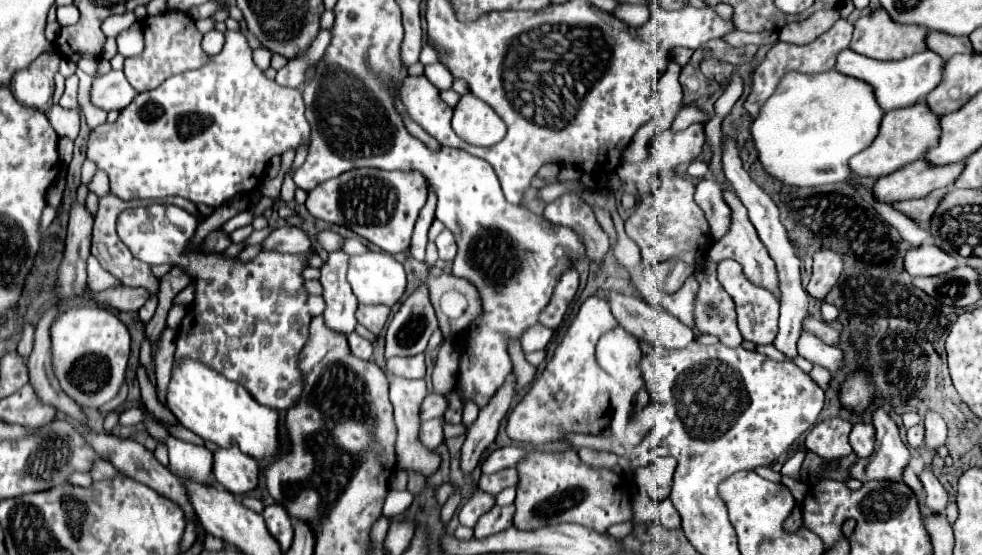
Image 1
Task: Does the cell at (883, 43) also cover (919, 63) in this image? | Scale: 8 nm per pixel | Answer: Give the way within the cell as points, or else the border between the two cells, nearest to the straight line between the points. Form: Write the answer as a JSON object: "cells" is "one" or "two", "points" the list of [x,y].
{"cells":"two","points":[[848,48],[862,56],[881,61],[903,60],[908,56],[919,54],[927,49]]}

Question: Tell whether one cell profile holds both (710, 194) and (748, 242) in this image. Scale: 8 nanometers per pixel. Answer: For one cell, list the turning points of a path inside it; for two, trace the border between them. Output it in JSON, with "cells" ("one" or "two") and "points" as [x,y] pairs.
{"cells":"two","points":[[715,241],[720,240],[721,237],[724,237],[727,234],[732,219],[732,209],[724,200],[722,186]]}

